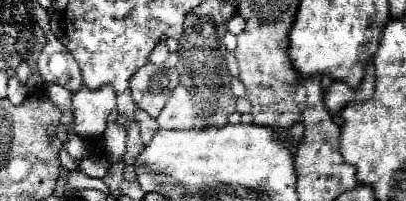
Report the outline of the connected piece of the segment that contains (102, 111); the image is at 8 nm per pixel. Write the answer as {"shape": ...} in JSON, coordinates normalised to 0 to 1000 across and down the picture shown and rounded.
{"shape":[[[200,433],[180,463],[180,572],[185,572],[185,662],[204,692],[239,692],[254,672],[264,632],[264,582],[283,532],[283,453],[278,433],[244,433],[239,453],[219,453],[219,433]]]}

